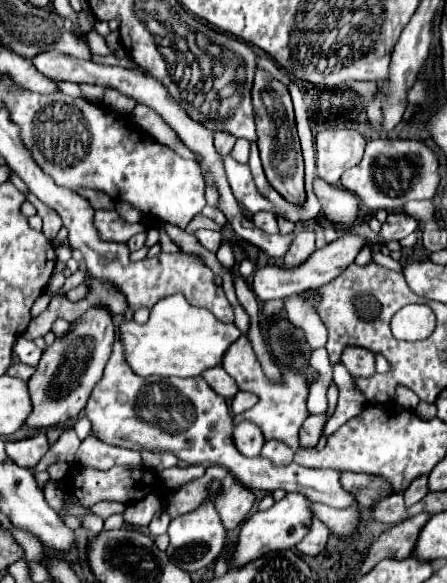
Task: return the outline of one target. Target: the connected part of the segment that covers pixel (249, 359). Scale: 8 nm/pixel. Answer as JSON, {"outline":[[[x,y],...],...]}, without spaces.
{"outline":[[[241,336],[237,342],[233,342],[233,346],[227,350],[227,356],[225,356],[227,364],[223,362],[223,370],[227,370],[227,374],[237,382],[239,390],[243,392],[253,392],[255,396],[259,396],[259,402],[249,410],[249,412],[243,412],[239,416],[233,416],[233,426],[237,426],[239,422],[253,422],[261,428],[265,440],[279,440],[279,442],[285,442],[291,450],[297,450],[299,448],[299,428],[301,428],[301,422],[309,416],[307,414],[307,394],[309,394],[309,384],[307,384],[307,378],[303,374],[297,374],[297,372],[291,372],[291,370],[283,370],[283,378],[285,382],[283,384],[273,384],[261,370],[261,364],[257,362],[255,354],[253,354],[253,348],[251,348],[251,342]]]}

